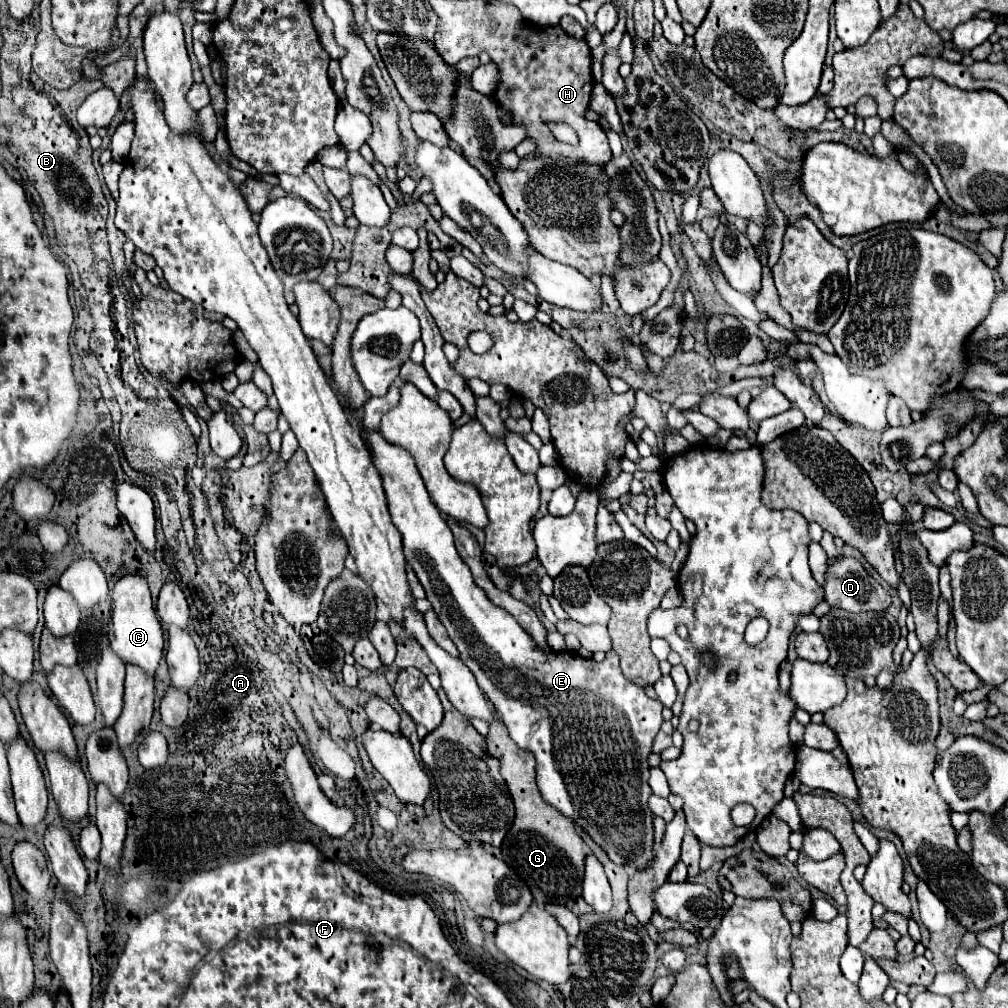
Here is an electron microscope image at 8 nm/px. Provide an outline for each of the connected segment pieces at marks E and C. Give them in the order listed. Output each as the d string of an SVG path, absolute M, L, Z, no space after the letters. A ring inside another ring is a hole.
M361 426L361 436L371 452L371 458L373 458L373 464L383 480L383 490L385 490L385 498L387 498L387 508L389 508L389 516L391 516L391 522L395 524L395 528L401 532L403 536L403 548L405 548L405 556L407 556L407 562L409 566L413 568L413 572L417 574L419 582L423 584L425 592L427 592L427 598L429 602L433 604L433 610L437 612L439 620L443 622L443 626L447 628L449 632L449 638L457 644L459 652L461 652L461 660L465 662L465 666L473 672L479 688L483 690L483 694L489 698L489 702L495 706L499 718L505 722L509 734L511 734L511 740L521 748L521 750L527 750L527 752L533 752L535 754L535 760L537 760L537 786L541 790L541 796L545 802L549 802L551 806L555 806L559 812L563 812L567 818L571 818L581 830L585 830L597 846L601 846L605 850L605 854L609 856L611 862L615 864L621 864L621 866L629 866L631 870L643 870L651 864L653 860L653 814L649 810L649 796L653 794L651 786L649 786L649 764L647 764L647 756L651 754L651 744L653 744L653 738L657 736L661 724L663 724L663 718L661 718L661 710L663 710L663 704L659 704L659 700L651 700L645 690L633 682L629 682L623 672L621 672L621 666L619 666L619 656L611 650L607 652L605 660L603 662L595 662L591 658L581 658L577 652L571 652L571 650L563 650L563 652L543 652L537 642L517 624L517 620L507 614L503 608L497 608L495 604L491 604L491 600L487 598L487 594L483 594L483 590L475 584L473 576L471 576L471 570L467 568L467 564L463 564L463 560L459 558L457 550L455 550L455 544L453 544L453 532L449 530L445 518L441 516L441 512L437 510L437 506L433 504L425 484L423 484L423 478L417 470L417 464L415 464L415 458L403 450L401 446L395 446L395 444L387 444L387 440L383 438L383 434L379 430L367 430Z
M127 574L115 582L111 598L113 598L113 614L111 614L111 628L109 628L111 648L115 648L115 652L125 664L139 664L147 674L153 676L163 656L165 642L163 642L161 622L153 608L153 598L147 580L137 574Z

